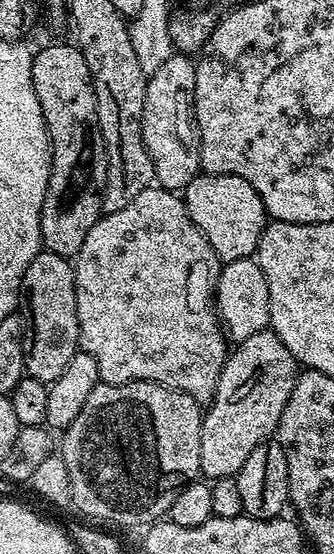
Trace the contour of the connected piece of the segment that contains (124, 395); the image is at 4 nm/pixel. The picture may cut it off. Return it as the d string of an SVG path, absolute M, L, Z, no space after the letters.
M138 381L137 383L99 383L94 389L94 393L90 393L89 399L86 400L86 405L82 405L82 413L78 413L78 417L74 417L74 421L69 427L63 428L64 444L61 447L59 444L58 447L59 454L63 455L66 461L66 469L70 473L70 489L72 490L71 506L73 508L77 507L82 514L89 515L92 518L89 520L99 521L104 525L117 523L120 527L142 526L141 528L143 528L145 525L151 525L161 517L167 516L176 494L187 483L193 482L200 475L203 420L201 404L196 403L194 397L190 397L178 389L170 389L169 387L163 387L157 383L147 383L146 381Z

